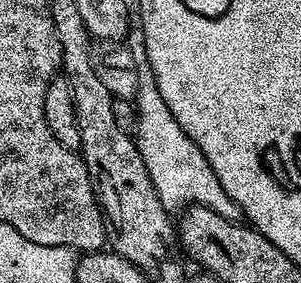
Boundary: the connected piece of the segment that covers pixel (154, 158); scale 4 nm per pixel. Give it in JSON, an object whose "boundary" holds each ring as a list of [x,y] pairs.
{"boundary":[[[142,37],[133,38],[130,39],[131,58],[135,61],[133,70],[137,75],[133,105],[139,113],[135,118],[133,137],[141,160],[145,162],[145,172],[149,172],[149,180],[153,180],[161,204],[168,212],[179,212],[188,206],[204,206],[225,218],[238,219],[240,212],[237,204],[229,200],[225,188],[221,188],[221,182],[217,180],[213,168],[209,168],[209,160],[205,160],[201,148],[197,148],[197,144],[193,144],[189,136],[185,136],[177,120],[173,120],[173,114],[169,112],[165,100],[161,100],[161,92],[157,92]]]}

